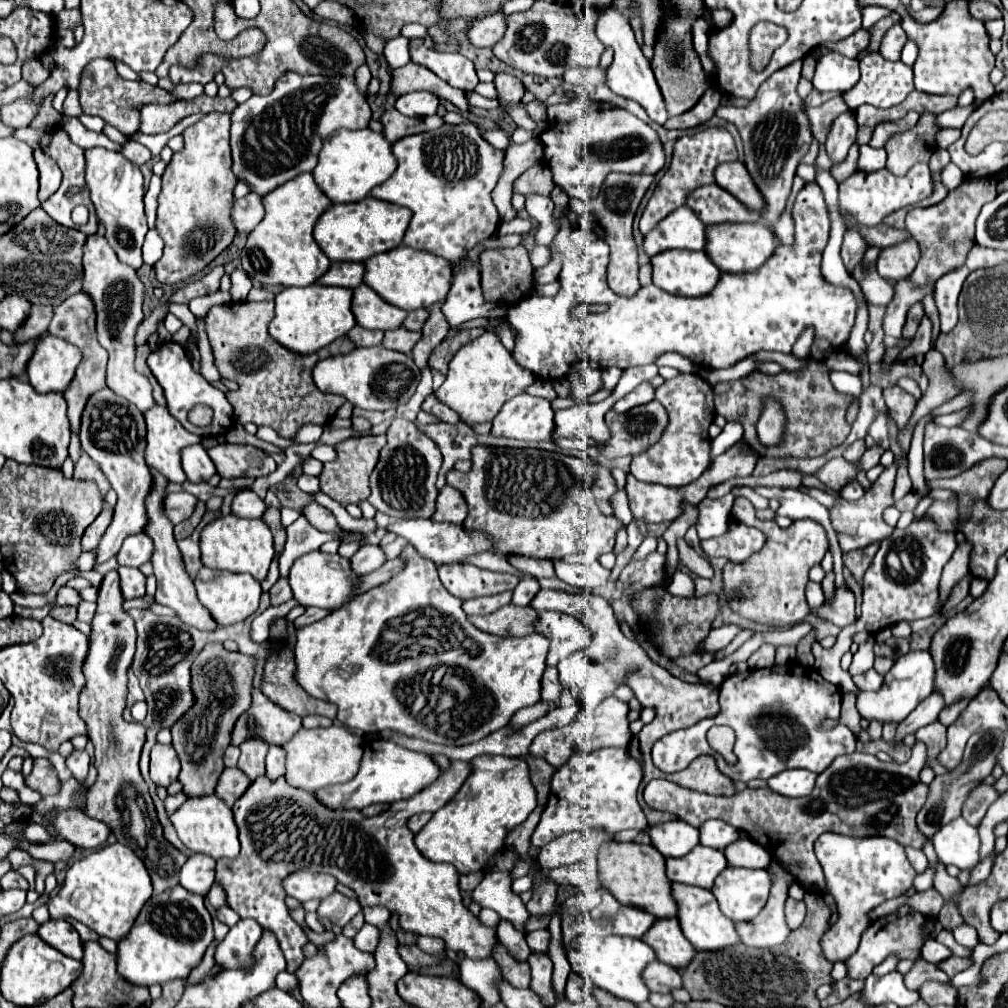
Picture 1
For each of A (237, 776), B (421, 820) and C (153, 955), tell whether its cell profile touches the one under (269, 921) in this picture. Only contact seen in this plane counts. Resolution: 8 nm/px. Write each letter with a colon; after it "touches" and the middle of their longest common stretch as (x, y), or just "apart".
A: touches (241, 794)
B: touches (412, 817)
C: apart

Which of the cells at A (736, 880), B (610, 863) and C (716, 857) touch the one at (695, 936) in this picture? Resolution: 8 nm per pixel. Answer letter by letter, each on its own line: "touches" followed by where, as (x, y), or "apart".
A: touches (720, 907)
B: touches (675, 899)
C: touches (692, 884)

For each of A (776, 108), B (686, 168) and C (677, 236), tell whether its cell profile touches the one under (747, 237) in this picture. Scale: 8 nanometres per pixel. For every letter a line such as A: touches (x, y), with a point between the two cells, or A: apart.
A: touches (767, 224)
B: apart
C: touches (705, 238)

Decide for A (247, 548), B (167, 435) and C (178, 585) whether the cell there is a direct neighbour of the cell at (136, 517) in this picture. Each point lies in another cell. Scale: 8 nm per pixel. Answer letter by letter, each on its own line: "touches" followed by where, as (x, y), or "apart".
A: apart
B: touches (146, 443)
C: touches (147, 500)

